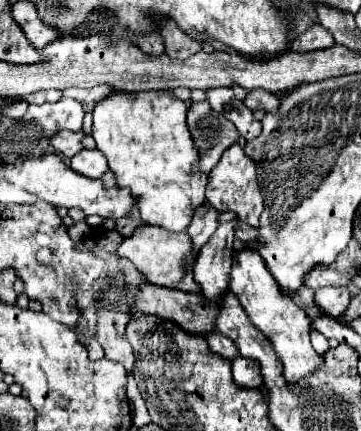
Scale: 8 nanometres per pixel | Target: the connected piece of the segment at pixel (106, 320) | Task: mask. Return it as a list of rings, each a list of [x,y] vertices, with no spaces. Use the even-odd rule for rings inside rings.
[[[102,309],[98,315],[98,343],[106,351],[106,359],[122,363],[124,367],[132,367],[134,355],[132,347],[126,339],[126,325],[130,317],[128,313],[114,313],[108,309]]]

